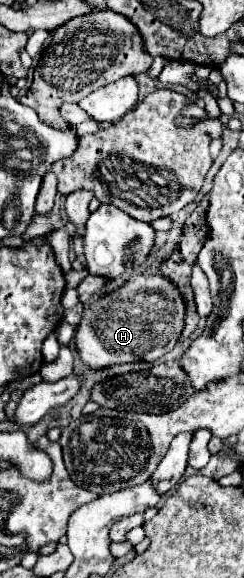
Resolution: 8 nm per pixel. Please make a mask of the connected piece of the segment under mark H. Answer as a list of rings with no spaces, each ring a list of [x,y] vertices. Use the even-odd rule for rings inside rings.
[[[131,275],[123,287],[105,293],[85,309],[75,335],[81,361],[93,371],[119,363],[155,363],[171,351],[185,325],[185,299],[177,285],[161,275]]]

